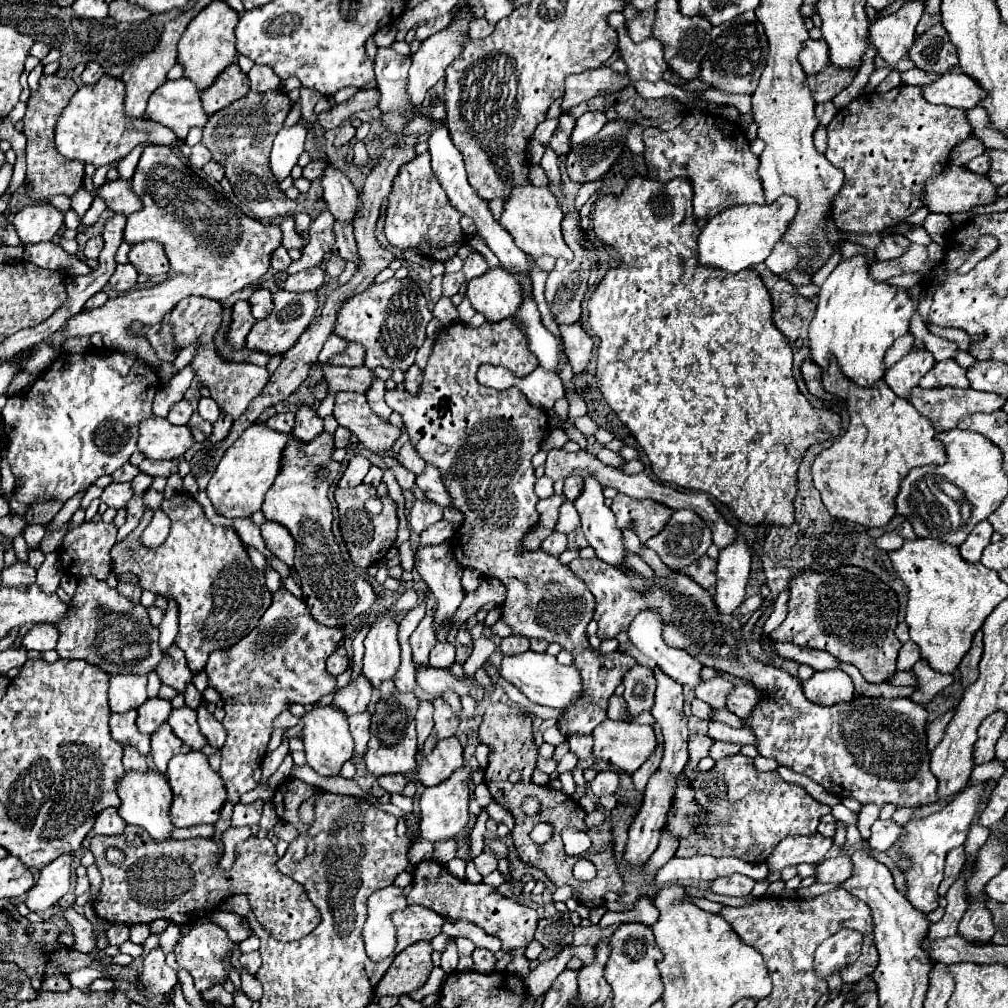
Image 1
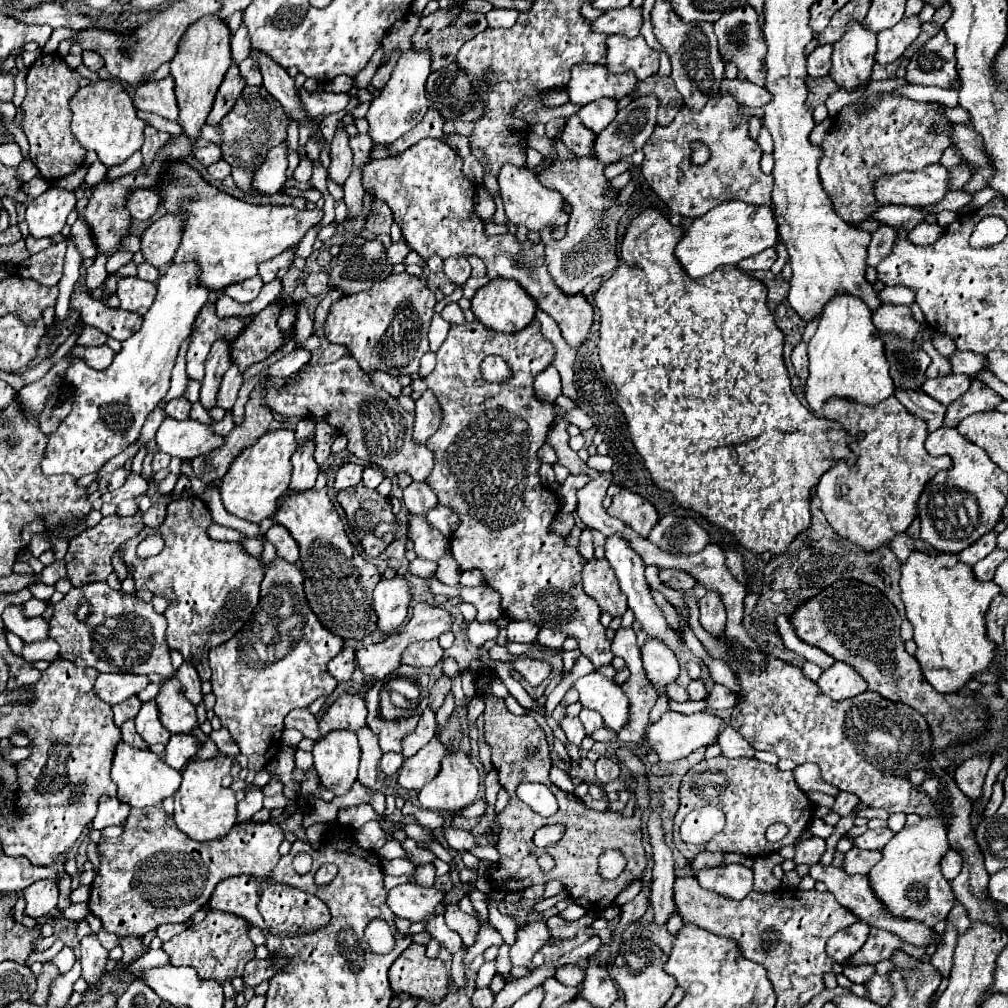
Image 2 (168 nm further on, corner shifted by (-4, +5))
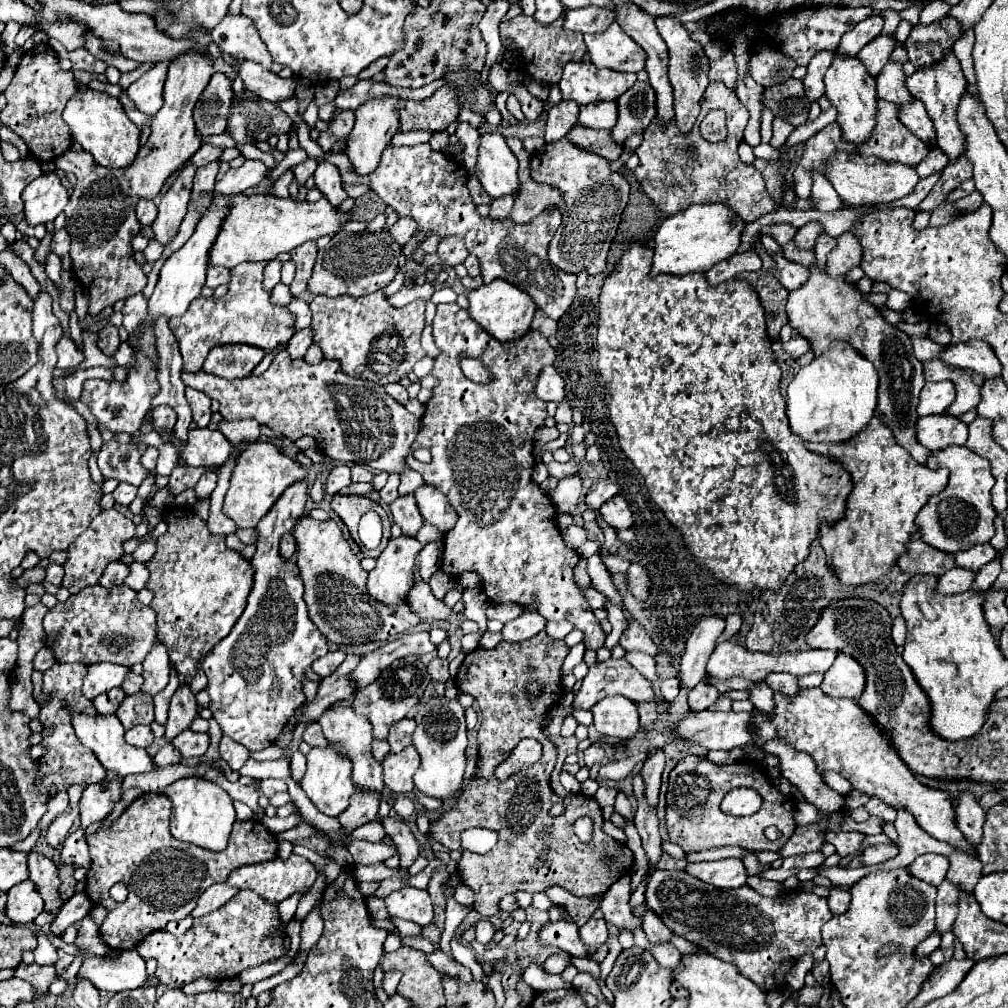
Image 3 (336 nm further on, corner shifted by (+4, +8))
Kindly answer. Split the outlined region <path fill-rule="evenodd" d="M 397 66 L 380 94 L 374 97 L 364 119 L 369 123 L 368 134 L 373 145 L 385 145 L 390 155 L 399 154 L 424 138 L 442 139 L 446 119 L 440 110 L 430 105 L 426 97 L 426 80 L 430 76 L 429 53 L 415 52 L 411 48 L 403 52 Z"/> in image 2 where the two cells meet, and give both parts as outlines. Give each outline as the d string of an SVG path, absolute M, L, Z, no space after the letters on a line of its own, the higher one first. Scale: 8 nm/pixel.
M411 48L403 52L397 66L380 94L374 97L364 119L369 123L368 134L373 145L388 146L415 128L430 108L426 97L426 80L430 76L429 53L415 52Z
M430 105L425 116L415 128L412 128L409 133L405 133L396 142L387 146L390 155L399 154L424 138L442 139L445 136L443 133L443 125L445 123L446 119L441 116L440 110Z

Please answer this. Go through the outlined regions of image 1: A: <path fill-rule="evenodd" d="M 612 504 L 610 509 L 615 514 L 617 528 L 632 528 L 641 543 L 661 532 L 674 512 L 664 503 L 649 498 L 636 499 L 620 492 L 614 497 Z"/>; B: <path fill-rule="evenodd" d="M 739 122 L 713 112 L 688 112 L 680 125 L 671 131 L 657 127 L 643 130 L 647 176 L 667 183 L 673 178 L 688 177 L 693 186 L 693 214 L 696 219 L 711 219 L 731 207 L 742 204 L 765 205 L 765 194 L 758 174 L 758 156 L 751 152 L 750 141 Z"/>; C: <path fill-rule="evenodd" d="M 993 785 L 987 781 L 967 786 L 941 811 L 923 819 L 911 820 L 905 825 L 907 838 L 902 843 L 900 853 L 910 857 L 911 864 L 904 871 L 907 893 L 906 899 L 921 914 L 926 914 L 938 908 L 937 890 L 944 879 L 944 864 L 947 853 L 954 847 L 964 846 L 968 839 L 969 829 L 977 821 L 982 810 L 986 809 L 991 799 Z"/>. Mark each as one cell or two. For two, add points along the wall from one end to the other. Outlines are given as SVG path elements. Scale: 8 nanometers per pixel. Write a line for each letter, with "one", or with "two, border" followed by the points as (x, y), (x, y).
A: one
B: one
C: one

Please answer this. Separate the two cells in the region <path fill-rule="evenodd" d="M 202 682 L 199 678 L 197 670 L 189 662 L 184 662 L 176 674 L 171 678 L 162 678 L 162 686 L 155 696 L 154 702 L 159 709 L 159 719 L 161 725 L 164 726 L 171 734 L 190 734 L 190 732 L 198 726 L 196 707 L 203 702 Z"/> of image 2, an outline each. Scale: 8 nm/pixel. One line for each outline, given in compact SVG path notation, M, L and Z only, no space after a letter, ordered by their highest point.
M184 662L176 671L177 679L180 682L182 694L187 697L193 706L199 706L203 702L202 682L197 670L189 662Z
M176 674L171 678L162 678L162 686L154 702L159 709L161 725L171 734L190 734L198 726L196 706L182 694Z

